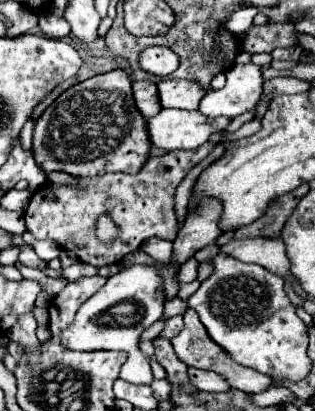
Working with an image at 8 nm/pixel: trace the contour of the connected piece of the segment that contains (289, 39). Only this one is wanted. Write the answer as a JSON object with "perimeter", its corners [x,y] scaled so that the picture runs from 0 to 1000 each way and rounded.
{"perimeter":[[[930,56],[797,61],[784,80],[771,80],[765,90],[778,95],[759,95],[759,114],[765,124],[784,124],[784,129],[860,129],[879,114],[943,109]]]}

